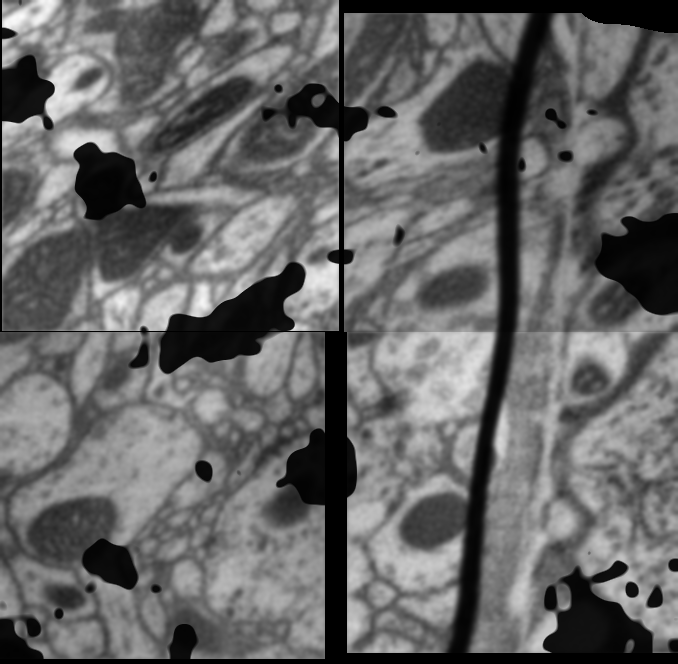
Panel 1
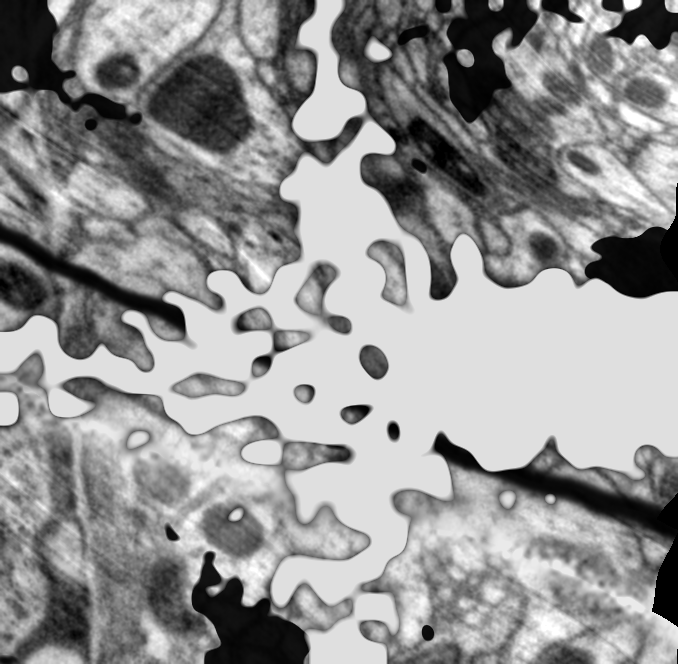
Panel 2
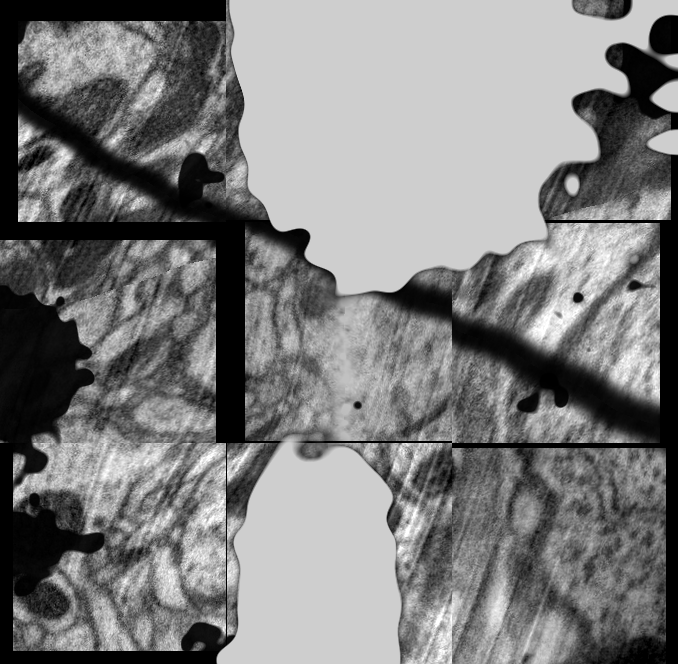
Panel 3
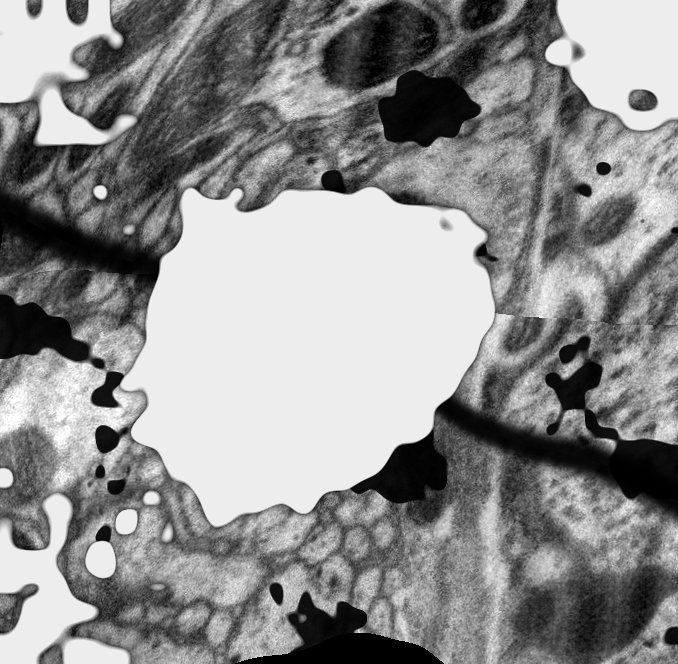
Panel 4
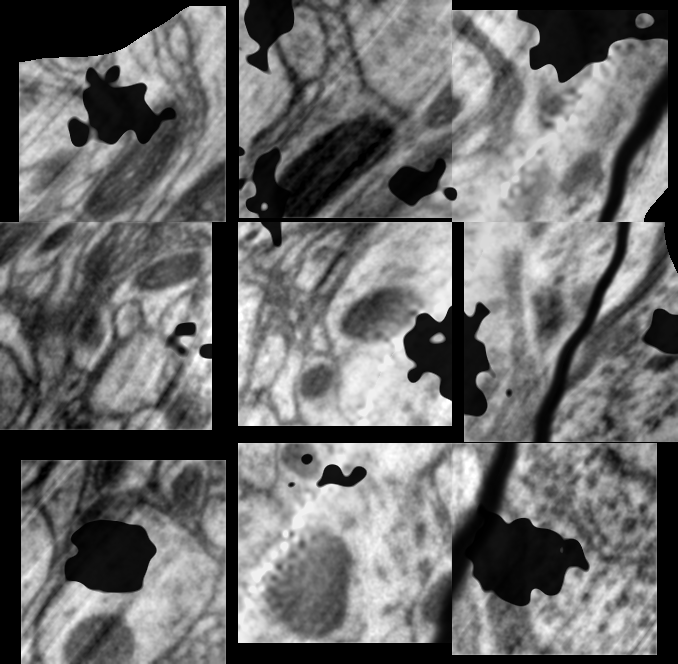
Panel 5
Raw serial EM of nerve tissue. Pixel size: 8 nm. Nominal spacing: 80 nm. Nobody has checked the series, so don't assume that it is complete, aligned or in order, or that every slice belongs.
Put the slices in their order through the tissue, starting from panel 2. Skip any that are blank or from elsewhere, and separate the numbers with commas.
2, 1, 3, 4, 5

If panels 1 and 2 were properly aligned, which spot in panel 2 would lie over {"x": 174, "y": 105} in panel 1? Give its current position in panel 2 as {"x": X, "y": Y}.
{"x": 490, "y": 168}

